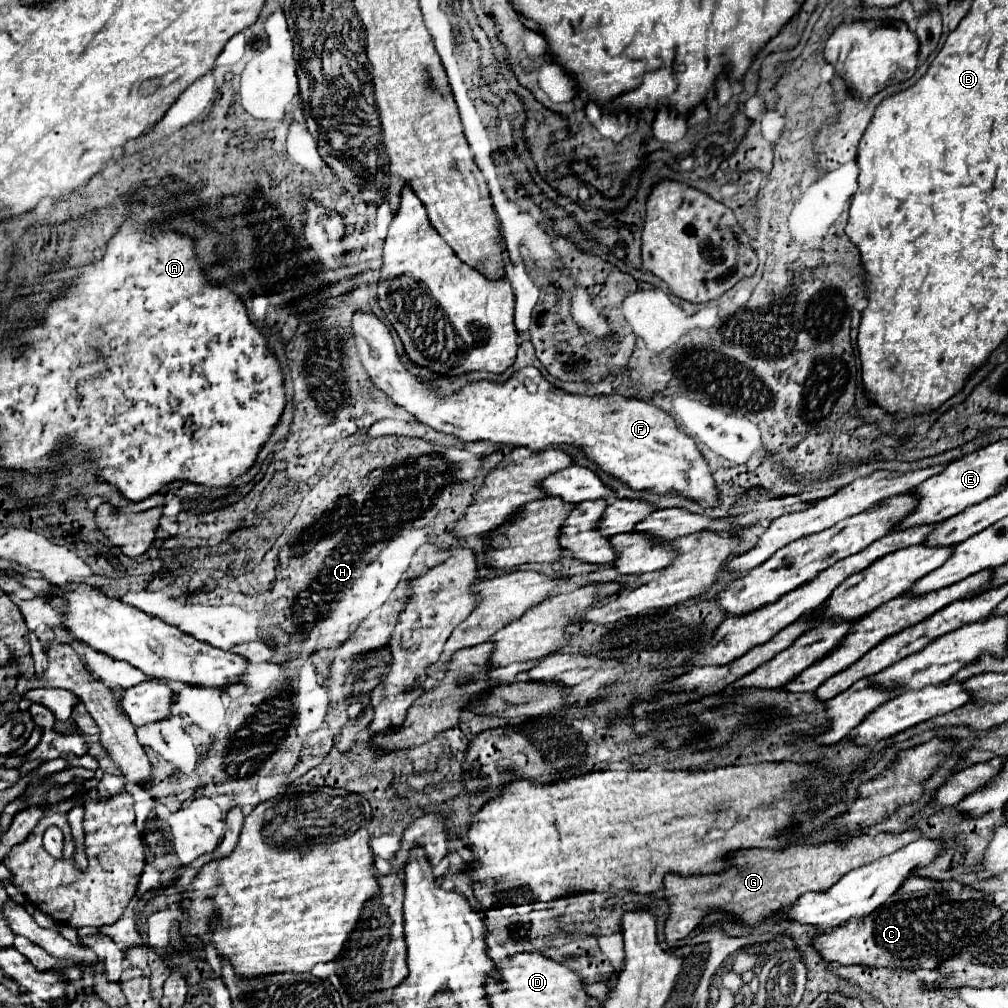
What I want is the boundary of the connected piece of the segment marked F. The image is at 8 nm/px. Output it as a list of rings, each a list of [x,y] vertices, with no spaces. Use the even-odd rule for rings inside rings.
[[[354,313],[352,321],[354,337],[356,337],[356,349],[362,359],[362,365],[366,367],[370,379],[378,389],[382,389],[396,405],[404,407],[408,413],[412,413],[420,423],[448,433],[456,435],[464,441],[494,441],[502,445],[518,445],[518,447],[528,447],[532,451],[542,451],[550,445],[574,445],[578,447],[590,461],[600,465],[600,469],[622,483],[626,483],[634,491],[654,491],[658,495],[668,495],[676,493],[686,499],[692,499],[700,503],[702,507],[716,507],[720,501],[720,493],[716,489],[716,481],[712,477],[712,471],[696,447],[694,439],[688,437],[674,417],[662,409],[658,409],[652,403],[638,401],[638,399],[626,399],[620,395],[596,395],[596,397],[580,397],[580,395],[570,395],[562,389],[556,389],[550,385],[536,367],[524,367],[518,369],[512,379],[506,383],[490,383],[490,381],[480,381],[468,385],[464,391],[444,397],[432,389],[430,383],[422,383],[414,379],[406,367],[402,365],[400,357],[396,355],[396,347],[392,341],[390,331],[386,325],[374,317],[372,313]]]

